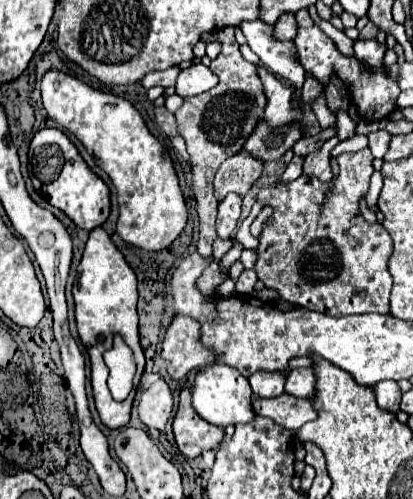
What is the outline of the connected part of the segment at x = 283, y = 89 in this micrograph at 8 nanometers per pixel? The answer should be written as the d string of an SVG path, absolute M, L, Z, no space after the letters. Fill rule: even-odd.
M257 64L255 68L259 72L259 78L261 78L265 94L267 94L267 108L265 108L265 116L263 116L265 122L271 128L277 128L287 122L301 120L302 112L291 108L291 96L295 92L295 88L281 84L265 66Z

